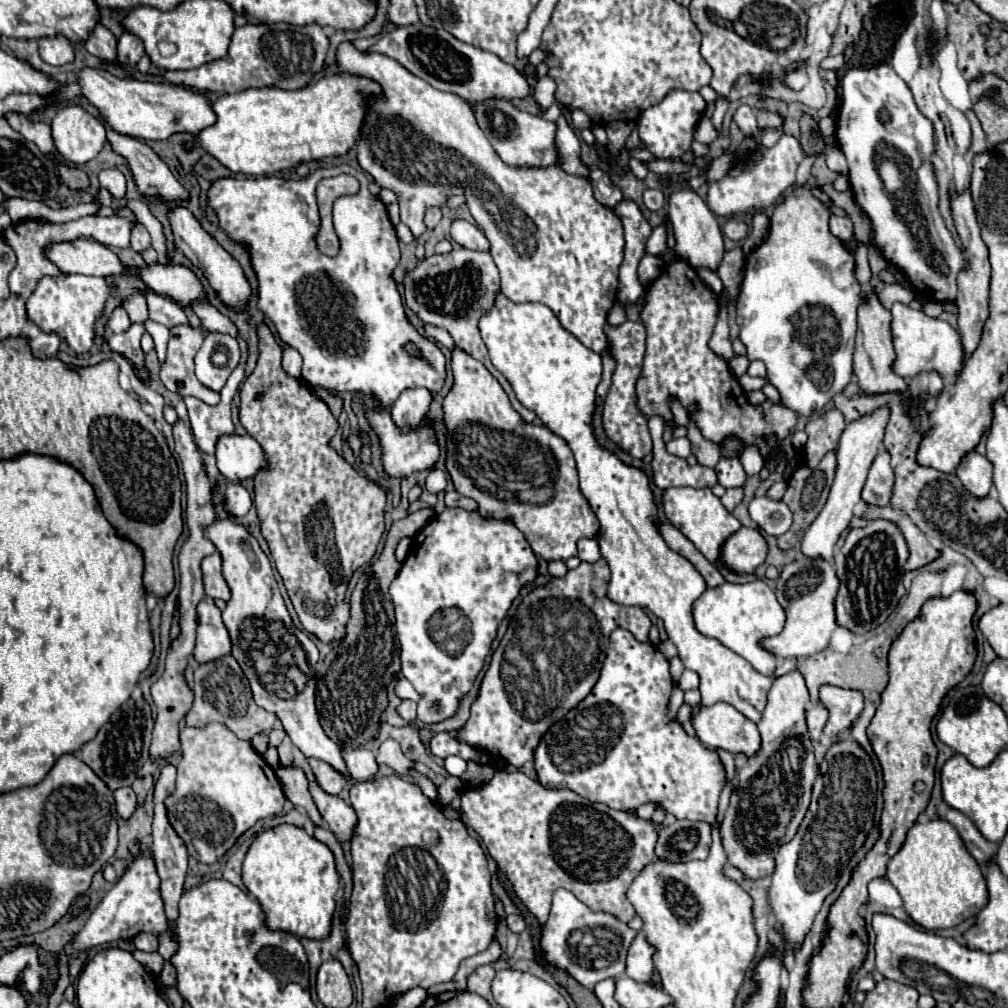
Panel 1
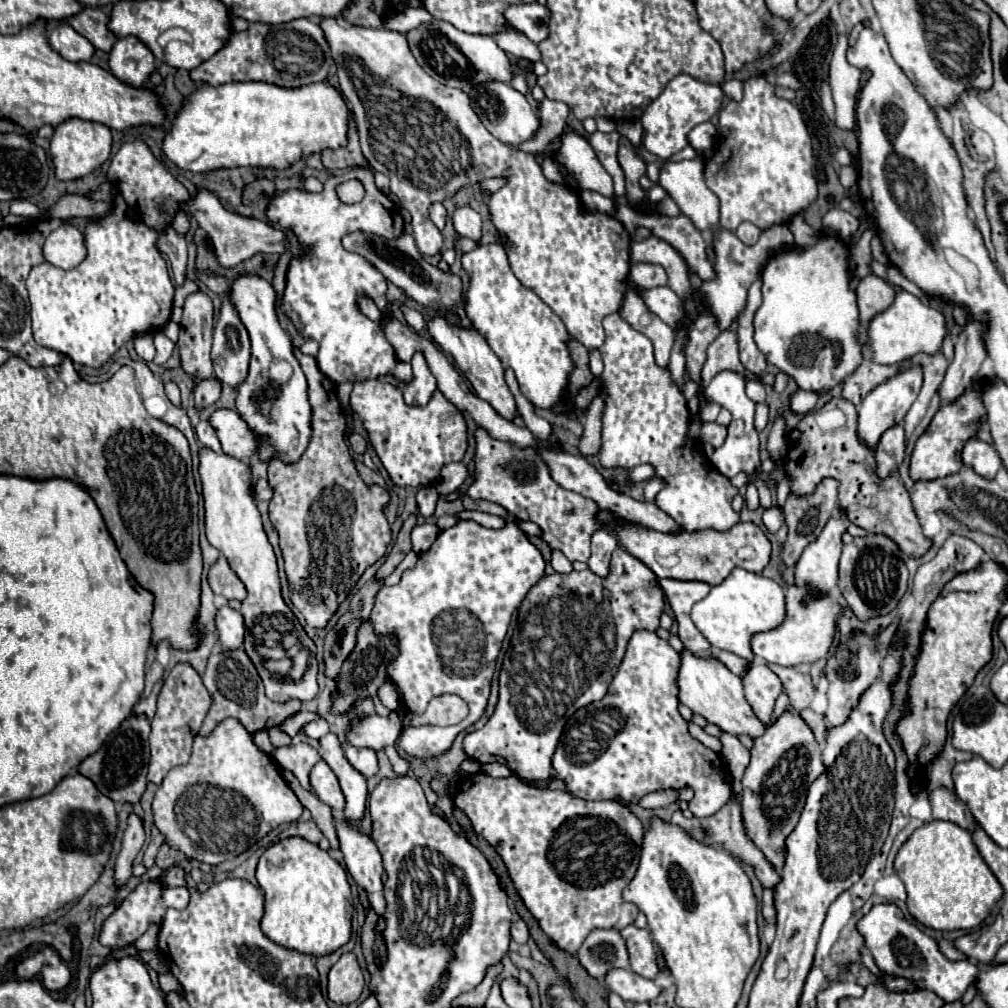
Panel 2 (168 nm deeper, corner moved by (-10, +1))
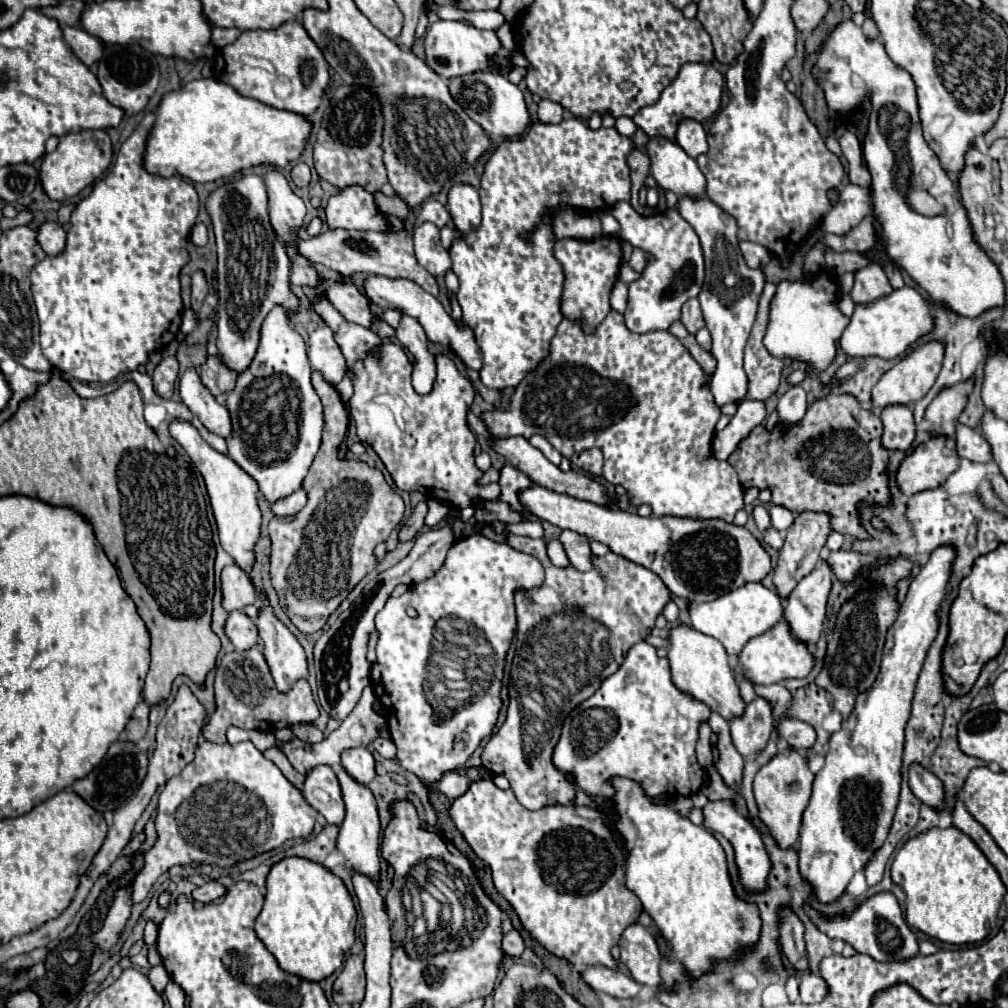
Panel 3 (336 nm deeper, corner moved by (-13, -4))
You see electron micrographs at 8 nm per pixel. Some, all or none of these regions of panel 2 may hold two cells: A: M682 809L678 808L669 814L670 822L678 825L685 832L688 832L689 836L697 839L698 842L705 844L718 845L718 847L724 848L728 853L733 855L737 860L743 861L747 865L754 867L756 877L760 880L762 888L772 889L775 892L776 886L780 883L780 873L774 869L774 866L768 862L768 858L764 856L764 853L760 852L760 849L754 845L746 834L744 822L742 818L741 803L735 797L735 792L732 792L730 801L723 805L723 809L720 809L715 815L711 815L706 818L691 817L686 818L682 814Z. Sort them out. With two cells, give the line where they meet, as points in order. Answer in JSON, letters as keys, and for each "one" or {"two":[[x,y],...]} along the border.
{"A":"one"}

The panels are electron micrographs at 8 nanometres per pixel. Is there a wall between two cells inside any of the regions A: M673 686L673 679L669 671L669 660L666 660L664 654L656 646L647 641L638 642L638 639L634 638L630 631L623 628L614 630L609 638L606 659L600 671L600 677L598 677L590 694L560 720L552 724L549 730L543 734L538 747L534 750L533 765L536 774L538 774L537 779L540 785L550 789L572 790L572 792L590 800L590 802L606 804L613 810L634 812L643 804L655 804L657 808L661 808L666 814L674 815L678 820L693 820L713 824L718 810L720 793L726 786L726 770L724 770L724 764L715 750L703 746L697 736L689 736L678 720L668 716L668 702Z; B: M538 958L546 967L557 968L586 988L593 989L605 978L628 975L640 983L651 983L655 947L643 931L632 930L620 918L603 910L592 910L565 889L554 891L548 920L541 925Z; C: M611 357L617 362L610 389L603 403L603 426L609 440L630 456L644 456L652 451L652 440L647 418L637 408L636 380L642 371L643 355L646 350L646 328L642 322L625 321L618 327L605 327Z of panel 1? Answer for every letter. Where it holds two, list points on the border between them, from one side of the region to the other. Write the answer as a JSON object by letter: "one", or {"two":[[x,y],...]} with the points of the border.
{"A":"one","B":{"two":[[638,931],[627,949],[625,974]]},"C":"one"}

